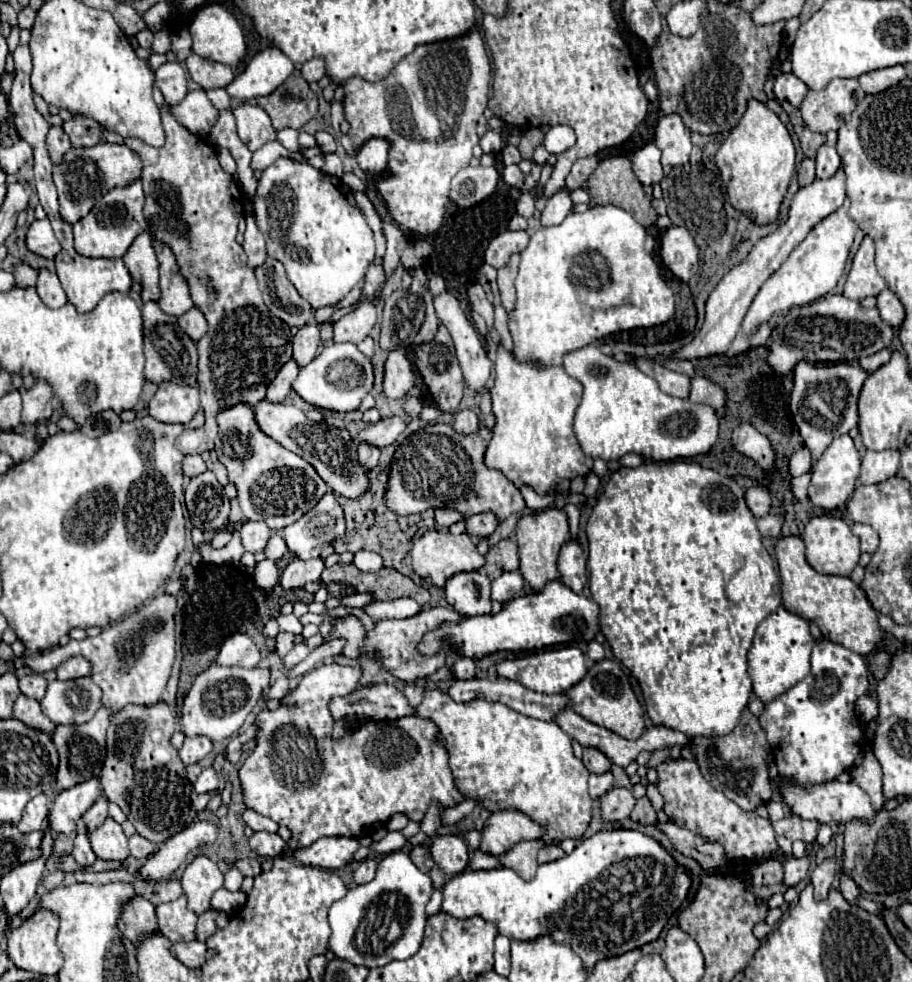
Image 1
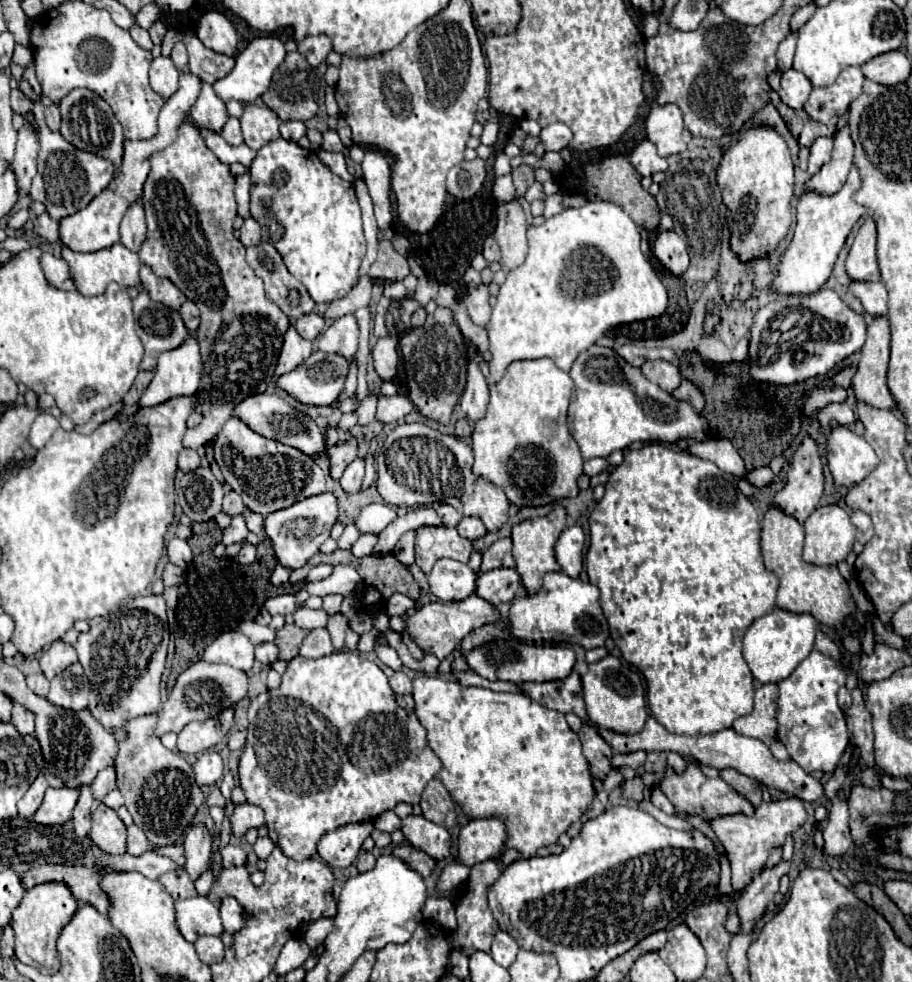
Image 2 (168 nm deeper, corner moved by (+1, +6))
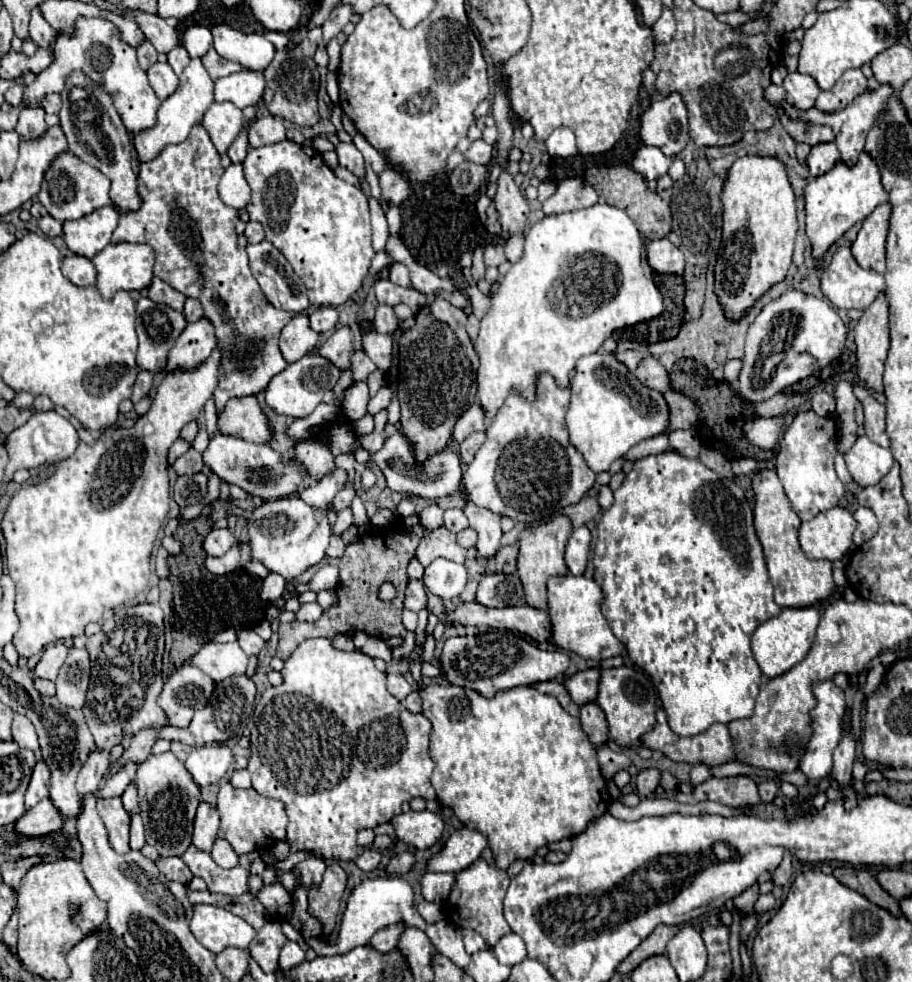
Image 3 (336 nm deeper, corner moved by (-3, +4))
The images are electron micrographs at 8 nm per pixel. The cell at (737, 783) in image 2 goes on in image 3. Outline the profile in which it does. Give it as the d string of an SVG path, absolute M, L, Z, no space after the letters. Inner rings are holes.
M764 779L764 781L760 781L758 791L760 791L760 799L762 799L764 803L772 803L772 799L774 799L776 793L778 793L778 783L772 781L772 779Z

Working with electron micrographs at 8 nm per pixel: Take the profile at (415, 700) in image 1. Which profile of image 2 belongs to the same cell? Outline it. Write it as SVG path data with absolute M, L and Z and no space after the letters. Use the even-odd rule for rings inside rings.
M394 673L390 677L390 687L396 695L410 695L412 693L412 679L406 673Z

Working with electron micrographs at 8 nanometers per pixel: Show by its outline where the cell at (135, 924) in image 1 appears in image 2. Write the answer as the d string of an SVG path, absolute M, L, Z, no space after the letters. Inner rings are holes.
M44 863L44 865L32 865L22 875L22 885L26 889L32 889L38 883L46 881L62 881L66 883L76 899L82 899L82 903L92 905L98 909L98 913L108 915L110 901L106 893L98 885L98 877L90 867L76 867L76 865L56 865L56 863Z

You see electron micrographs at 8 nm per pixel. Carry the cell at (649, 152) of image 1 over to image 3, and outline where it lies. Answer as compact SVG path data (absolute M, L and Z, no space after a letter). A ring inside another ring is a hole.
M640 147L636 157L632 159L632 169L638 171L644 179L658 179L662 175L666 175L666 171L670 169L672 159L664 157L664 153L658 147Z

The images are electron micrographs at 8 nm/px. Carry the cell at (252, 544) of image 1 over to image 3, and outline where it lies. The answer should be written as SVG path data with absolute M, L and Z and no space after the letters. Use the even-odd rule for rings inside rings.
M212 529L206 539L204 539L204 549L210 557L222 557L230 547L234 547L238 543L234 531L226 529Z

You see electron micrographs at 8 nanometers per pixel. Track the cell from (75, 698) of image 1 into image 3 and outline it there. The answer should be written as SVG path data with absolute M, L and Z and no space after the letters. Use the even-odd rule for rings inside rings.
M70 649L64 667L60 667L56 679L56 697L62 705L72 709L82 709L88 681L90 681L90 663L86 649Z

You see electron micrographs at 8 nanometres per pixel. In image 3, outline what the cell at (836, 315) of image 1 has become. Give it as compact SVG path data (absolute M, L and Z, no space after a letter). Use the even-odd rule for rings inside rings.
M786 291L756 315L746 333L746 355L740 373L740 395L748 403L760 403L782 389L816 375L836 361L848 345L850 329L828 299L802 291Z

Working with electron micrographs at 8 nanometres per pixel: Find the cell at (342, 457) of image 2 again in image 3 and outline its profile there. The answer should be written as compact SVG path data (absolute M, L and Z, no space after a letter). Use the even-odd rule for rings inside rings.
M336 467L334 471L330 471L326 477L322 477L314 487L306 487L300 497L320 509L326 509L326 505L334 499L334 495L346 485L348 479L348 471Z

